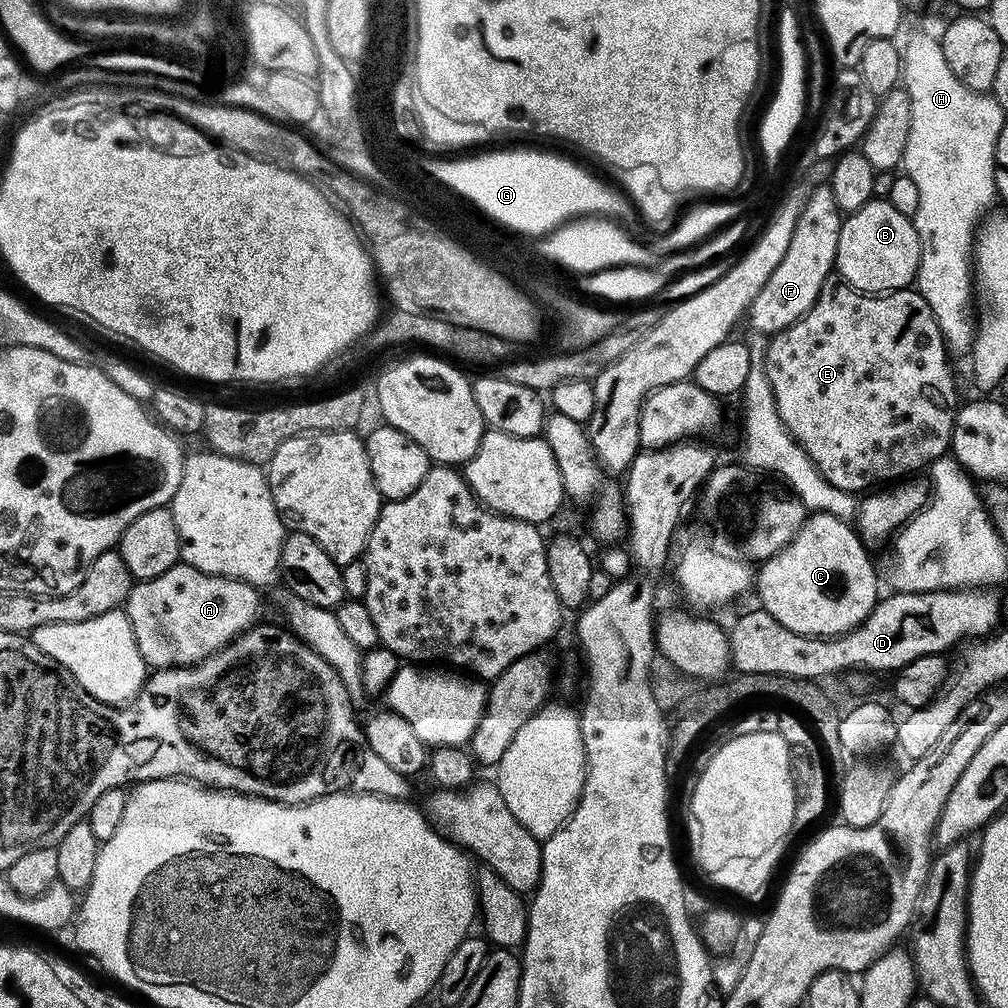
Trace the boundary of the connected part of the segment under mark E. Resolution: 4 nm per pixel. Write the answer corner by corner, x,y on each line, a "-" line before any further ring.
829,278
821,286
821,292
817,296
820,304
814,302
813,308
809,309
803,317
804,324
799,324
796,320
776,332
768,341
772,352
766,350
765,370
769,379
770,390
773,391
774,402
776,403
777,414
780,415
785,430
804,448
806,454
816,464
817,470
834,487
853,494
863,493
873,486
883,485
885,482
895,481
897,478
904,478
907,472
912,472
915,468
928,466
932,461
939,459
949,451
952,443
952,425
954,423
954,409
957,407
956,396
952,391
956,384
948,380
948,356
944,334
940,332
939,319
933,308
927,305
928,296
923,291
915,290
911,287
900,288
897,292
886,292
883,294
865,294
859,292
852,296
855,289
844,283
839,278

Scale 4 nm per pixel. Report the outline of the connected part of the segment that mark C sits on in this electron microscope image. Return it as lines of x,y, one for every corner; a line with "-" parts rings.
828,512
809,515
792,543
759,565
760,570
758,568
754,576
754,592
760,595
759,607
778,618
786,630
794,630
803,636
831,638
849,632
868,617
878,599
876,568
864,547
865,541
847,519
834,517

